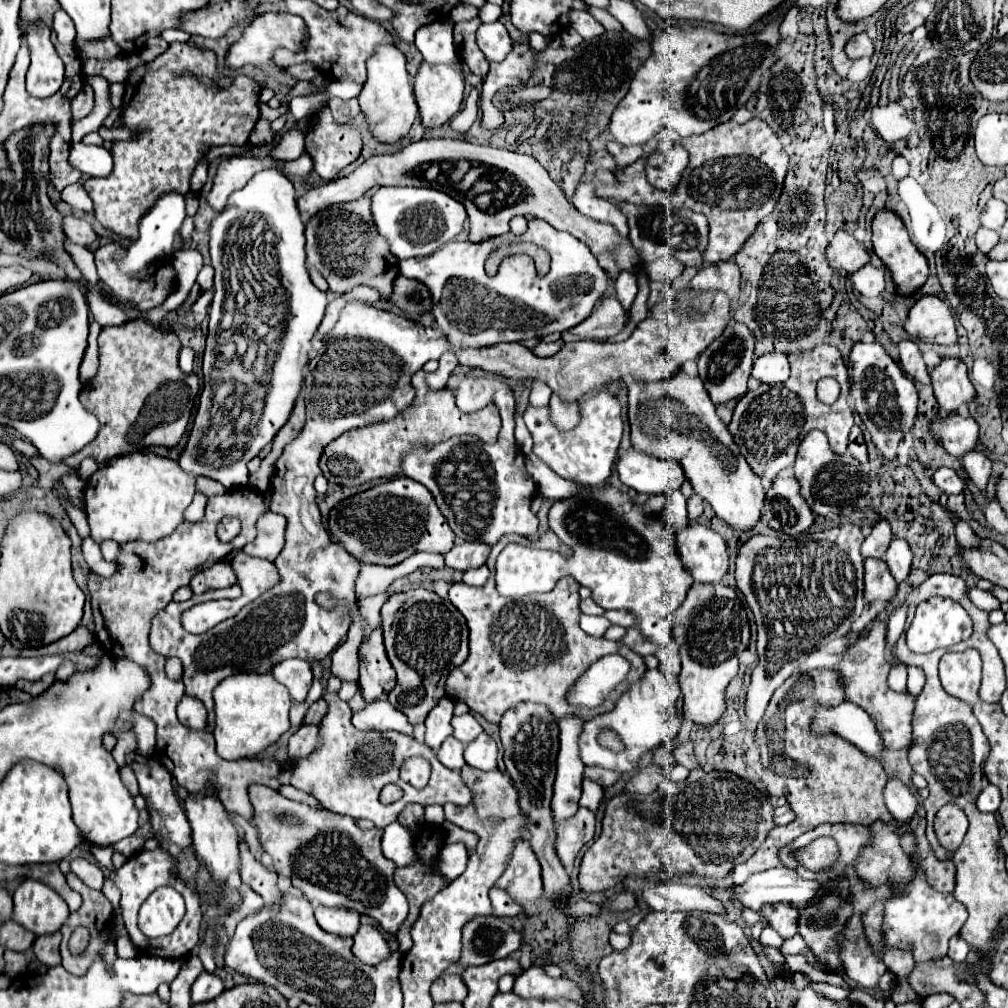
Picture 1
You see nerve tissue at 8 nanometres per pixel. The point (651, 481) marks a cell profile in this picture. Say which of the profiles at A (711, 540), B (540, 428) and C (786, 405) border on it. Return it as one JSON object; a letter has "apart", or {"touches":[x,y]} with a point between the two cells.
{"A":"apart","B":{"touches":[616,459]},"C":"apart"}

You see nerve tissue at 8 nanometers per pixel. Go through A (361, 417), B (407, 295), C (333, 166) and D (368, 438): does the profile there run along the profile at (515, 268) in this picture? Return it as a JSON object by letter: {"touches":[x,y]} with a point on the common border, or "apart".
{"A":{"touches":[445,339]},"B":{"touches":[425,287]},"C":"apart","D":{"touches":[429,386]}}

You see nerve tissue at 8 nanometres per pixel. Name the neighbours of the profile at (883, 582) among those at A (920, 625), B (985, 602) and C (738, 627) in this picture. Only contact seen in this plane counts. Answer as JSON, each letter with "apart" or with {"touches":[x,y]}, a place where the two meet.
{"A":"apart","B":"apart","C":"apart"}

